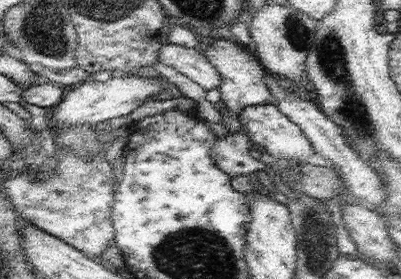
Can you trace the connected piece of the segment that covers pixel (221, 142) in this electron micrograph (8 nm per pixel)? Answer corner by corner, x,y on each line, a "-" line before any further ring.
245,132
228,133
226,138
218,138
213,144
209,157
212,158
215,166
221,171
230,175
230,178
237,175
251,176
259,170
267,167
260,159
253,159
250,155
249,137

